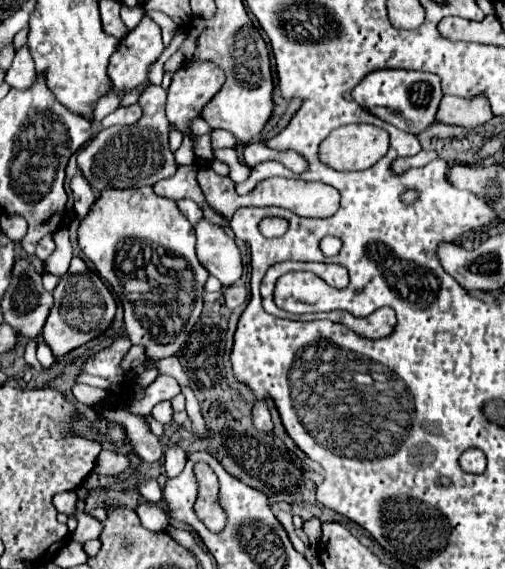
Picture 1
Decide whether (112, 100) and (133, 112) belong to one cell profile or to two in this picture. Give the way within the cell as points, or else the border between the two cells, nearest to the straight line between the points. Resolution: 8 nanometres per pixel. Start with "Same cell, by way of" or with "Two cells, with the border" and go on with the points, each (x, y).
Two cells, with the border (101, 127), (101, 121), (103, 121), (103, 119), (107, 117), (107, 115), (110, 115), (116, 108), (120, 107)

